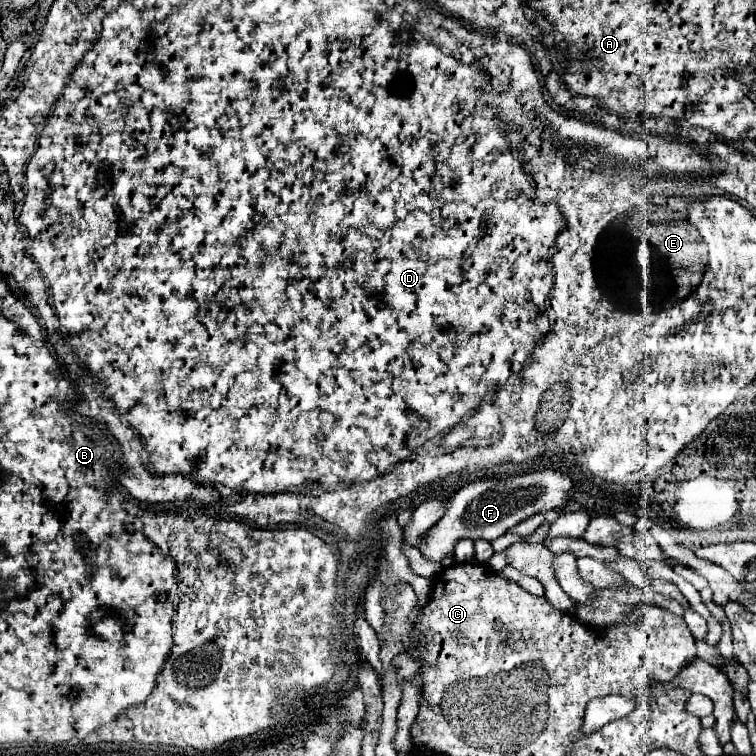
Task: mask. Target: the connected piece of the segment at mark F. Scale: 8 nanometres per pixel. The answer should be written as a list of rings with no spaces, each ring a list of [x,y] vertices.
[[[535,471],[517,477],[505,479],[485,479],[475,481],[457,491],[457,495],[449,501],[449,509],[443,519],[425,535],[421,545],[423,557],[441,563],[447,555],[453,555],[455,543],[461,539],[477,541],[479,537],[485,541],[495,541],[507,529],[517,525],[519,521],[549,509],[559,509],[567,503],[567,491],[571,489],[571,481],[567,475],[559,471]]]

